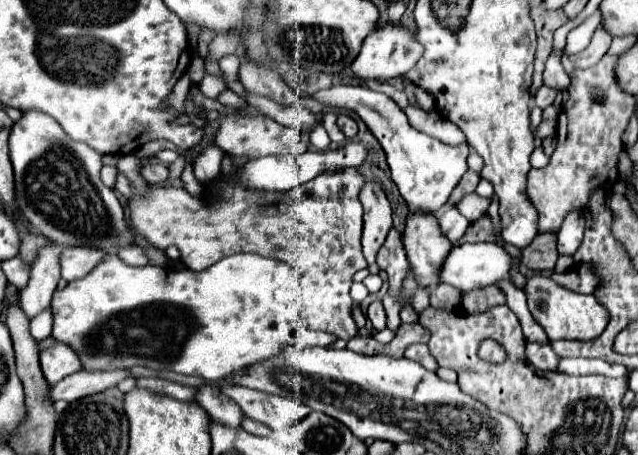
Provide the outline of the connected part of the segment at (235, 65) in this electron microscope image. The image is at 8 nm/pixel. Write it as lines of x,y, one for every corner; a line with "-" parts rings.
235,54
225,56
225,58
221,58
221,60
219,60
221,76
223,76
227,82
233,82
233,80
235,80
235,74
239,72
239,66
241,66
241,62
239,62
239,58
237,58

